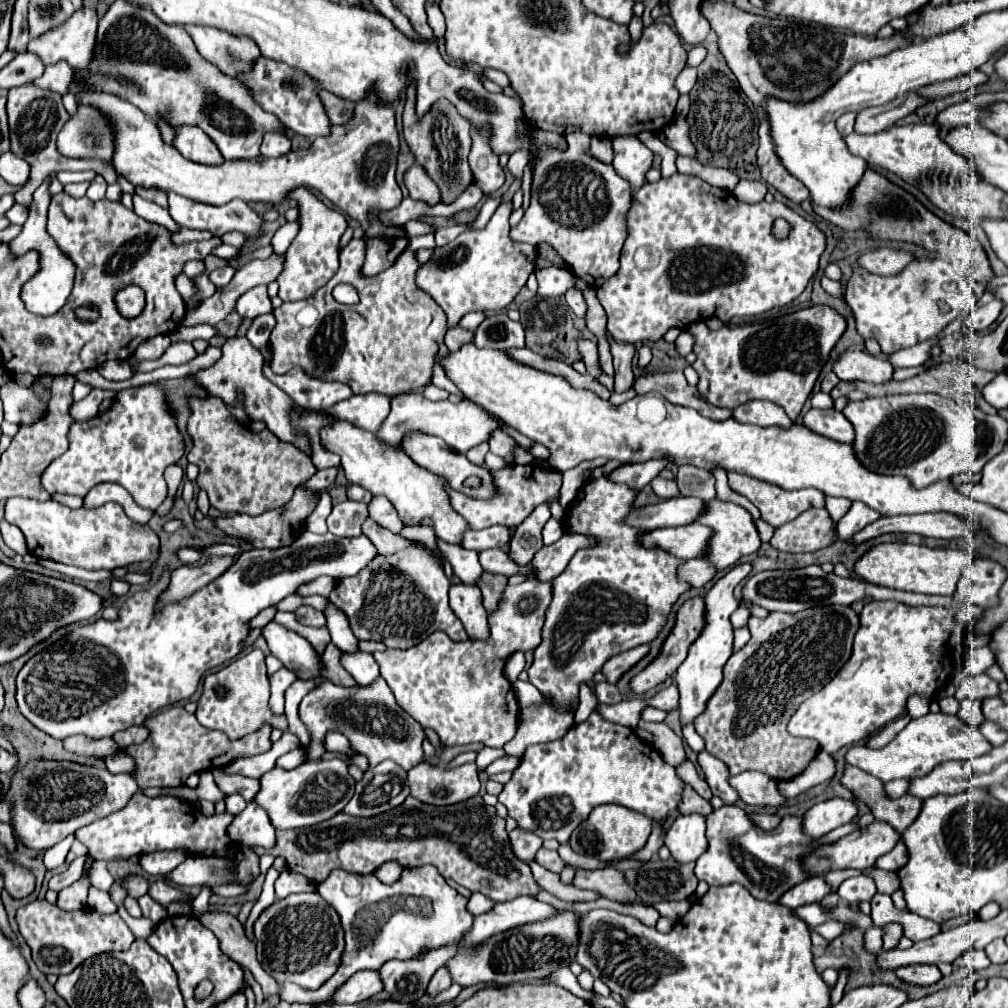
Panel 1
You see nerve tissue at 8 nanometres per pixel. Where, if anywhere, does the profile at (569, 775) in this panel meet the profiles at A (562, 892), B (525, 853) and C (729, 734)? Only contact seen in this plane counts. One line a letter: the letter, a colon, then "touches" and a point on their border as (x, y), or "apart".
A: apart
B: touches (533, 832)
C: apart

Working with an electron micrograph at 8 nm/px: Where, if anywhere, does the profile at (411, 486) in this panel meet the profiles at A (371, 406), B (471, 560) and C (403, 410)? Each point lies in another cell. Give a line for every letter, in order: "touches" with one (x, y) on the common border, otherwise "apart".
A: touches (355, 425)
B: touches (447, 541)
C: touches (383, 445)

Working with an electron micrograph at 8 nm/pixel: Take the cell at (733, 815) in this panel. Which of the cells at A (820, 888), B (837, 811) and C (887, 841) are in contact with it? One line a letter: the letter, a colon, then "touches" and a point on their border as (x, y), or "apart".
A: touches (793, 885)
B: touches (803, 830)
C: touches (802, 863)

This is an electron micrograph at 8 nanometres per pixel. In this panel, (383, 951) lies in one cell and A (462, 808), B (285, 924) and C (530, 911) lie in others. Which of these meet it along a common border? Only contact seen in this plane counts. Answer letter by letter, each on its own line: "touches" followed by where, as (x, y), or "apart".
A: touches (346, 872)
B: touches (341, 952)
C: touches (472, 928)

